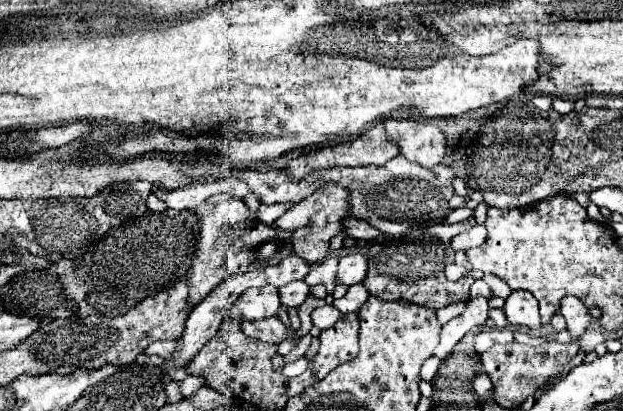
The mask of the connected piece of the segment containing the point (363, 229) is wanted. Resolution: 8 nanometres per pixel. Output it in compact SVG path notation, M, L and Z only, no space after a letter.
M345 220L345 230L349 230L349 234L357 240L367 240L367 242L377 242L383 234L377 232L377 228L373 228L371 224L365 224L365 220Z

